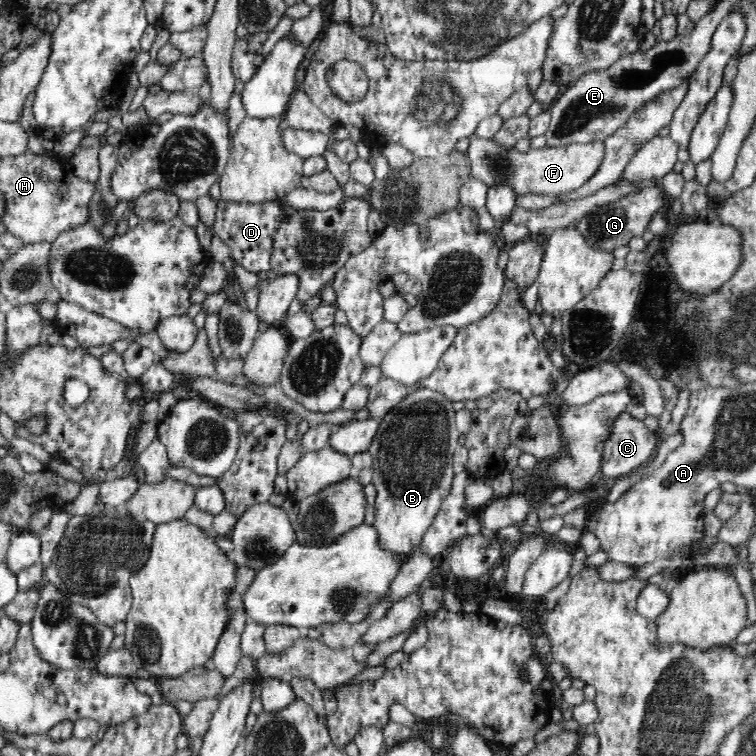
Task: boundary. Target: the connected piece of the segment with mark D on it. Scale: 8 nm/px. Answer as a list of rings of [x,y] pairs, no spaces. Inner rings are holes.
[[[219,201],[212,232],[228,247],[231,258],[247,271],[256,273],[270,270],[272,234],[280,226],[288,208],[281,202],[238,203]]]

